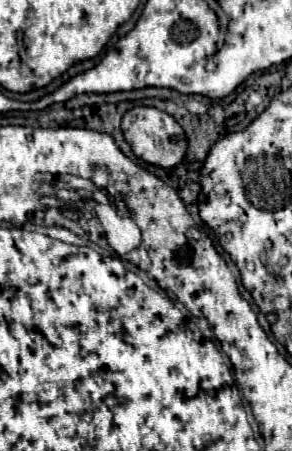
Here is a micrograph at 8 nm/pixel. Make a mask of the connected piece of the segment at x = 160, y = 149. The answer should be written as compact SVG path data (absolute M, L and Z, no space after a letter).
M147 106L131 108L123 114L121 130L123 130L123 136L129 142L133 154L137 158L145 160L147 164L155 164L161 168L173 168L183 160L187 140L185 140L183 128L167 112L161 112L157 108L147 108Z

